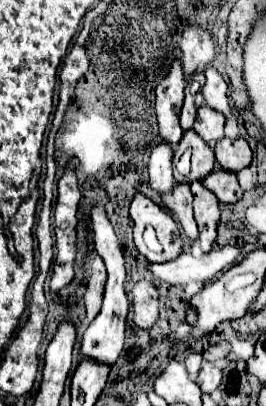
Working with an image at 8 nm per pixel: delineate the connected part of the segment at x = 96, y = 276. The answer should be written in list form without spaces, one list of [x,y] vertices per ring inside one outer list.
[[[93,253],[91,255],[91,275],[89,275],[87,293],[85,293],[85,307],[87,307],[87,319],[89,321],[93,321],[101,311],[105,281],[107,281],[107,271],[105,271],[103,259],[97,253]]]

